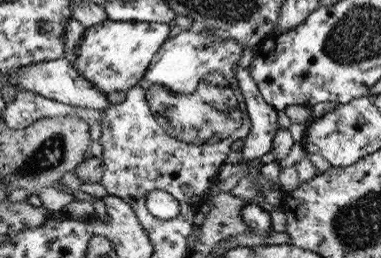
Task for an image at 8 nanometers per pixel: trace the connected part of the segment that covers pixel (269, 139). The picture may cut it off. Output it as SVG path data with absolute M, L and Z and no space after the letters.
M238 64L235 73L251 125L243 140L243 157L240 160L240 163L248 165L250 160L259 159L261 155L270 151L278 131L278 110L266 103L248 70Z

